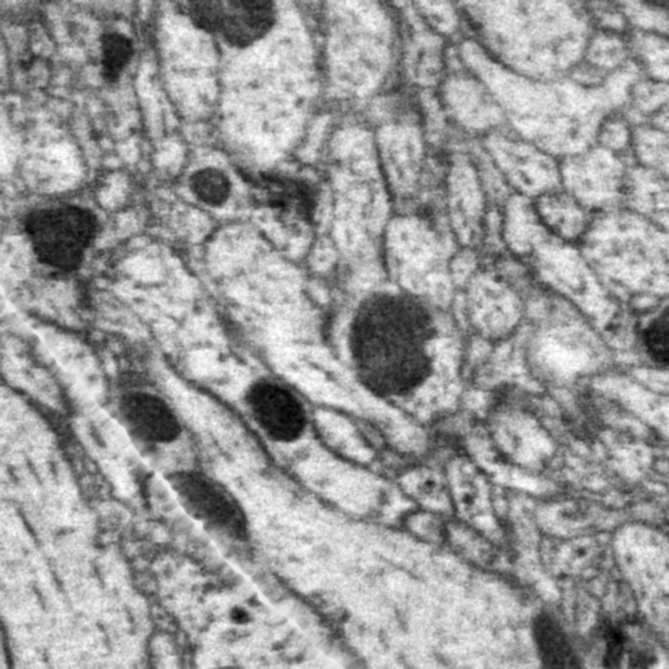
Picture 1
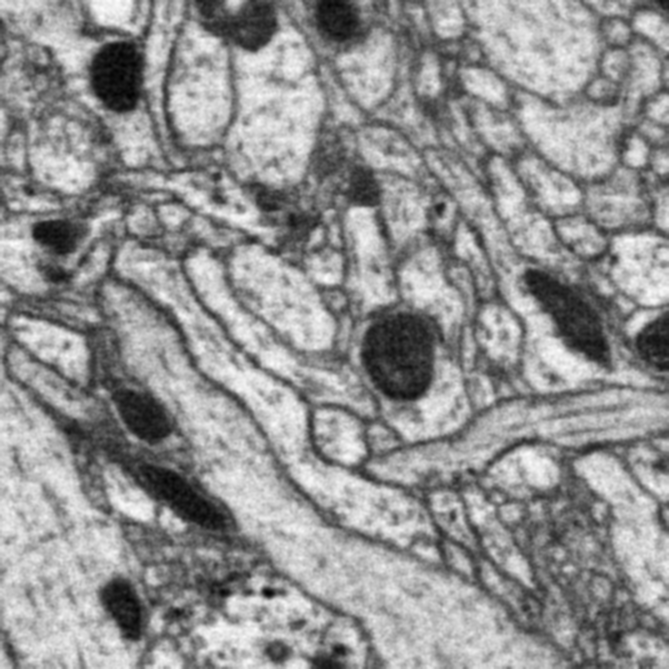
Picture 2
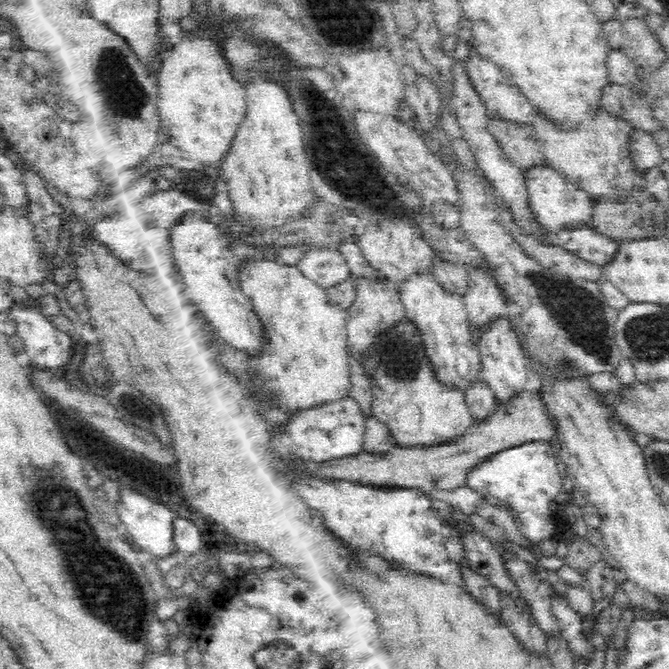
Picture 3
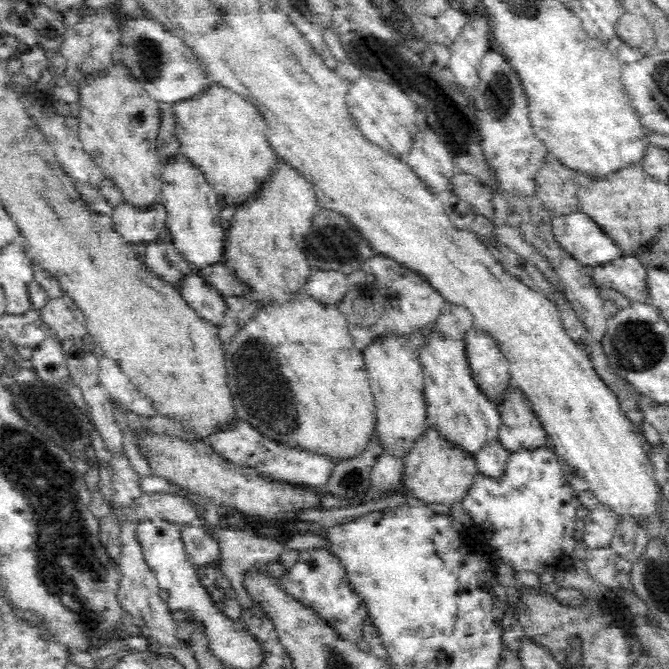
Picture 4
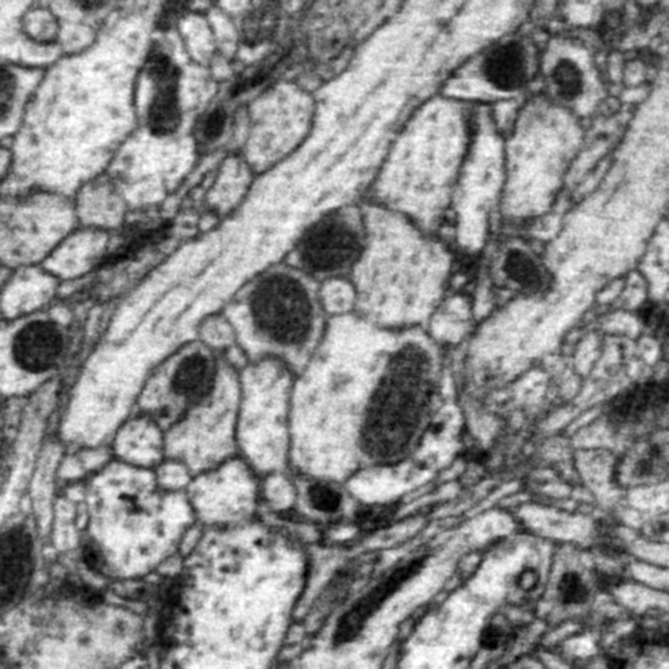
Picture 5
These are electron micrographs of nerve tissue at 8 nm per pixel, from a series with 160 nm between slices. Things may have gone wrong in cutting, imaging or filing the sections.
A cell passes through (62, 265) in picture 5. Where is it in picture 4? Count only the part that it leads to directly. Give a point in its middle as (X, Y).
(584, 240)

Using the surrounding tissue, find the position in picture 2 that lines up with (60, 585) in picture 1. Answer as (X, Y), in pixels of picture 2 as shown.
(56, 581)

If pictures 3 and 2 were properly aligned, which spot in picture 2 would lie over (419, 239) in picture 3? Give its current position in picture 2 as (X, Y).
(422, 244)

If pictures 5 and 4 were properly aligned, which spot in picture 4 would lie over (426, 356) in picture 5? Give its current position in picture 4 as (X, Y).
(242, 356)

